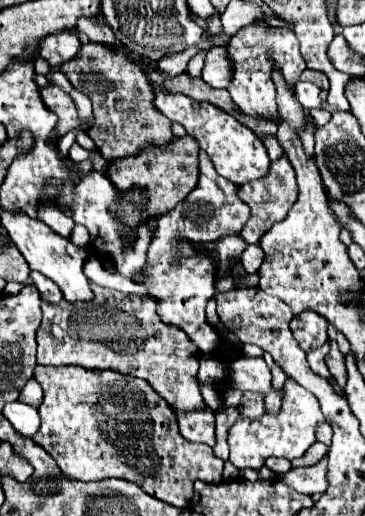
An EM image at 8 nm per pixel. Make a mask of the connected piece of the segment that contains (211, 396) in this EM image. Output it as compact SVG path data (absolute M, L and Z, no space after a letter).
M206 385L199 386L199 389L205 403L213 411L217 412L218 409L222 409L224 407L221 396L217 393L217 391L211 389L210 387L207 387Z

